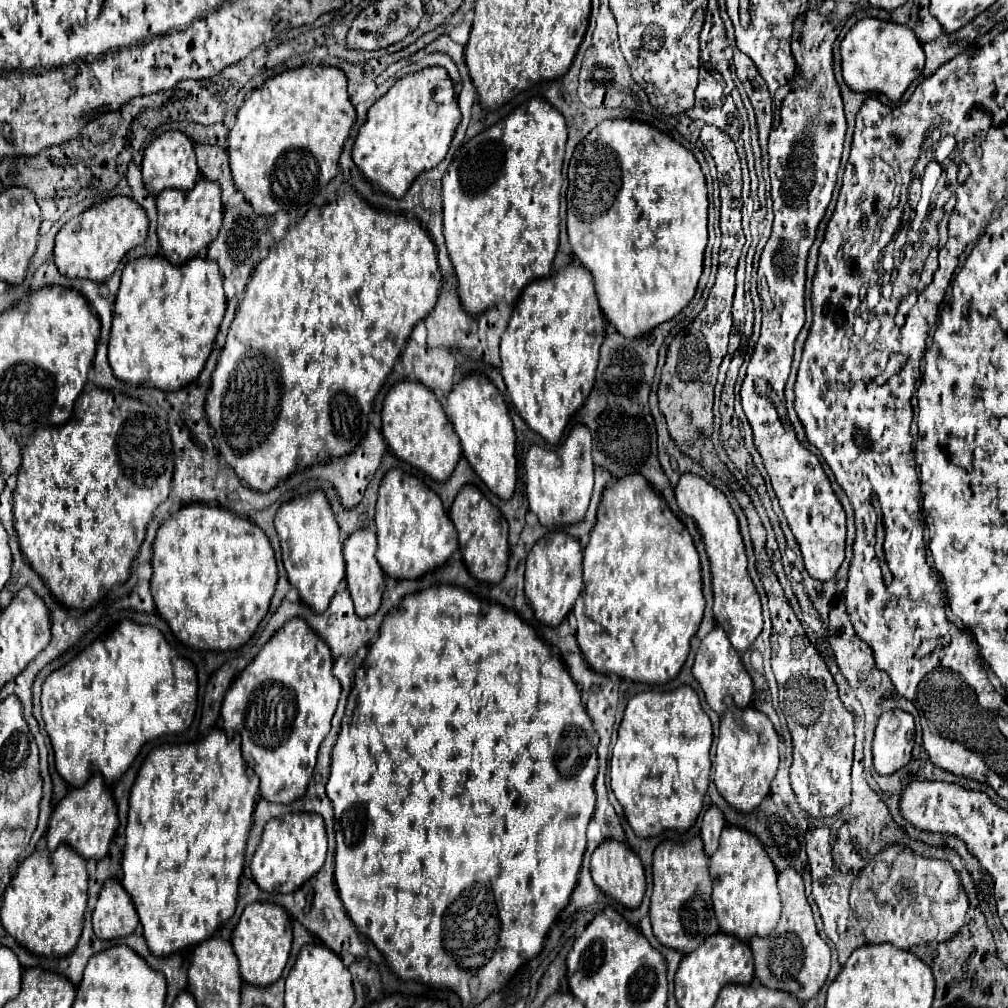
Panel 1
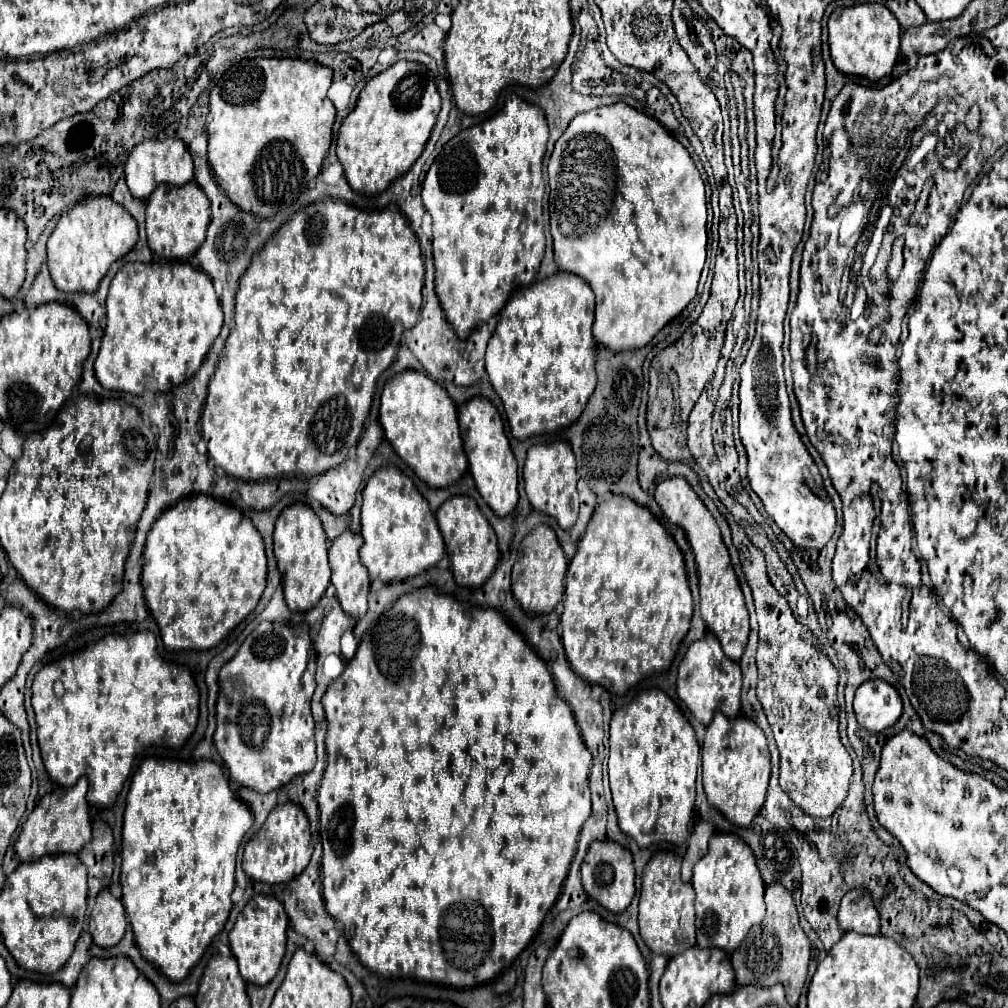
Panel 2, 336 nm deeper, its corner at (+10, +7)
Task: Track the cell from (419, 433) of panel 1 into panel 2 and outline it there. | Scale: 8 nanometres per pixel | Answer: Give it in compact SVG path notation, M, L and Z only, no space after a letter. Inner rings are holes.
M406 370L386 382L380 400L380 424L396 454L430 488L444 488L456 482L468 468L456 404L450 400L448 392L426 374Z

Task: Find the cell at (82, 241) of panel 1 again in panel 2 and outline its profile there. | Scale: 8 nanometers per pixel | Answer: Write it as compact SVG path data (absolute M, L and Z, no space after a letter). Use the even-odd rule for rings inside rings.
M88 196L60 216L52 236L48 238L50 276L62 292L94 292L112 262L128 254L136 242L136 220L120 208L120 204L110 196Z

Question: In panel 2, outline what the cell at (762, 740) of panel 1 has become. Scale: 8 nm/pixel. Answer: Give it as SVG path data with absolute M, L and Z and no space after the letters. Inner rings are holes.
M716 714L712 724L708 726L704 744L702 744L702 776L704 776L704 792L708 796L710 806L718 808L730 822L736 826L748 826L754 816L760 812L766 800L766 788L770 780L770 750L764 732L750 718L726 718L724 714Z

